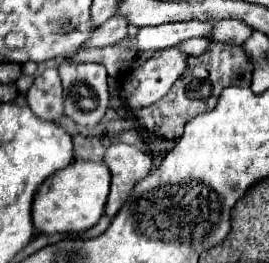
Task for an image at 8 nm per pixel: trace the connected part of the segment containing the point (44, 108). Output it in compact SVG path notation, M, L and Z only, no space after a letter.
M47 68L27 92L27 104L37 118L57 120L63 116L63 90L57 68Z

